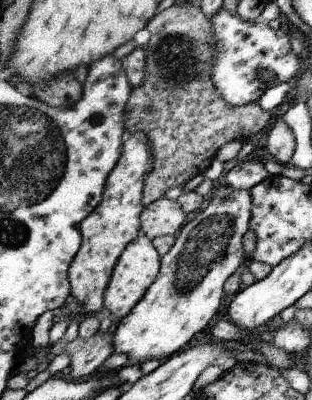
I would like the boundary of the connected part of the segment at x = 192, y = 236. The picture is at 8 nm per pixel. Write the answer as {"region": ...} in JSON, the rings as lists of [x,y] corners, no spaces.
{"region":[[[221,184],[214,190],[209,205],[194,213],[193,219],[185,223],[176,234],[171,250],[160,257],[160,269],[143,298],[124,316],[113,333],[113,352],[129,356],[128,364],[141,364],[150,359],[166,360],[199,332],[207,328],[223,302],[225,281],[249,256],[243,248],[244,234],[249,230],[252,198],[250,190],[235,190]]]}

